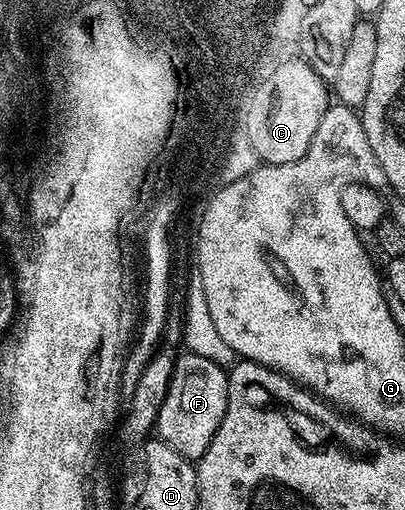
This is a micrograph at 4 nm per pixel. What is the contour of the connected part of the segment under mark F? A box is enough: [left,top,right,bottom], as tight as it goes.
[157,352,228,460]

